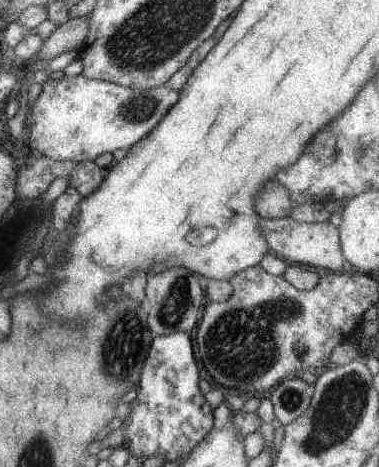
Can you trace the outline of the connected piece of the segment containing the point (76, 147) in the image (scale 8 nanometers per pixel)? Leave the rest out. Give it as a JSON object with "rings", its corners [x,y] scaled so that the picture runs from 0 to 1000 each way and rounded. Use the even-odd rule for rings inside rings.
{"rings":[[[216,156],[198,163],[166,163],[164,169],[153,171],[140,171],[132,167],[113,180],[111,197],[100,203],[98,212],[77,221],[66,268],[50,300],[58,308],[69,308],[79,317],[90,317],[95,323],[106,323],[113,334],[156,345],[158,349],[201,349],[227,343],[243,343],[248,347],[259,332],[269,332],[269,328],[280,328],[280,323],[296,328],[298,323],[306,323],[306,319],[338,321],[340,315],[348,315],[348,308],[364,306],[364,302],[369,302],[422,259],[422,253],[435,242],[443,242],[443,236],[454,229],[454,223],[464,221],[470,210],[472,197],[446,193],[433,184],[401,188],[393,193],[367,193],[309,178],[290,178],[274,171],[237,169]]]}

